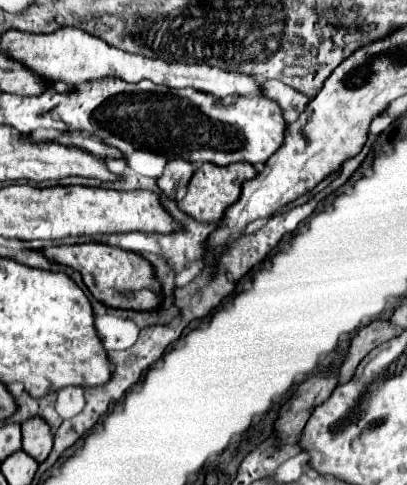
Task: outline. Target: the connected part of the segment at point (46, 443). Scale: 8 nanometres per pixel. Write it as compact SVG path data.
M33 418L21 426L23 430L23 450L35 458L39 464L47 460L53 448L53 434L51 428L41 418Z

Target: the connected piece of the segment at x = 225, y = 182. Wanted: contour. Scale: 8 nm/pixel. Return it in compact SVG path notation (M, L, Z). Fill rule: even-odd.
M239 162L239 164L231 164L231 166L213 166L213 164L203 164L201 168L197 168L197 172L193 174L189 186L187 186L187 194L183 196L183 200L179 200L179 208L187 214L191 214L195 220L199 222L221 222L225 210L235 204L239 200L241 194L241 186L245 180L251 180L257 176L257 170L251 164Z

